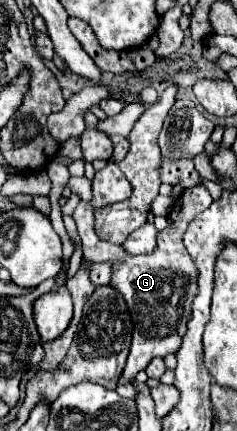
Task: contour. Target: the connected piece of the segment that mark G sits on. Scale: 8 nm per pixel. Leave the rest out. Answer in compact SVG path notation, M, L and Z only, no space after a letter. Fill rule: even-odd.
M205 186L185 188L183 196L175 200L169 216L167 226L157 234L157 248L153 254L141 254L133 256L123 250L123 246L103 242L95 236L93 230L93 208L89 202L79 202L77 210L73 212L73 220L77 222L79 236L83 240L83 258L91 262L109 262L111 268L111 286L115 286L131 312L131 320L135 324L133 328L133 342L131 352L125 364L123 382L129 382L137 372L147 368L147 364L153 358L165 358L167 354L177 354L181 348L181 338L187 332L187 322L191 320L191 300L197 292L197 268L191 260L189 252L183 246L183 232L187 224L197 216L201 210L205 210L213 202L211 194Z

